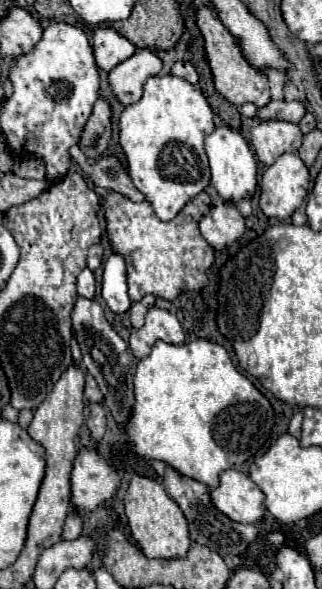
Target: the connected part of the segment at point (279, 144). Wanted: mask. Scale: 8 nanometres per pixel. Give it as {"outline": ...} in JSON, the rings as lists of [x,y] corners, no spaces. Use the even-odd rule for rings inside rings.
{"outline":[[[262,121],[250,135],[258,161],[264,165],[272,165],[284,153],[296,153],[302,145],[298,125],[288,121]]]}

